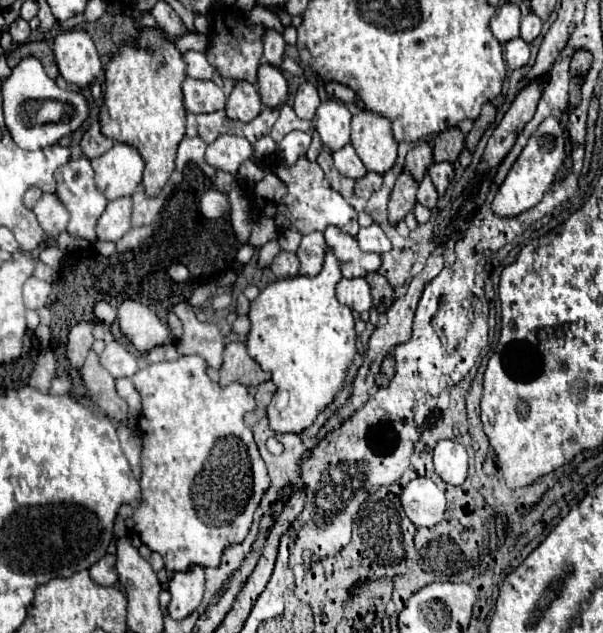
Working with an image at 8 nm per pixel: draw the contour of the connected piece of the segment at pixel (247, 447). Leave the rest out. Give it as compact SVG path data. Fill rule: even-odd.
M183 355L183 357L179 357L177 361L171 361L171 363L147 365L145 369L141 369L141 371L137 371L133 375L133 385L141 393L141 399L143 399L143 411L141 411L139 421L137 421L137 435L143 441L143 451L141 451L141 477L139 477L141 503L139 503L137 509L135 507L121 507L119 513L121 513L121 517L123 517L123 521L125 521L125 525L127 525L129 531L135 531L141 537L141 541L151 551L161 553L161 557L165 561L165 569L169 569L169 571L185 571L193 563L197 563L201 567L217 565L217 561L221 561L221 553L223 553L225 545L233 545L233 543L245 539L245 535L247 535L247 531L251 527L253 511L259 505L259 501L263 497L263 491L269 487L269 475L267 475L265 463L263 463L263 459L259 455L259 449L257 449L257 445L253 441L253 433L243 423L243 415L247 411L253 411L255 409L255 399L247 393L247 387L241 385L241 383L229 383L225 387L221 387L219 383L213 383L207 377L205 367L207 367L207 363L201 357L197 357L197 355Z

